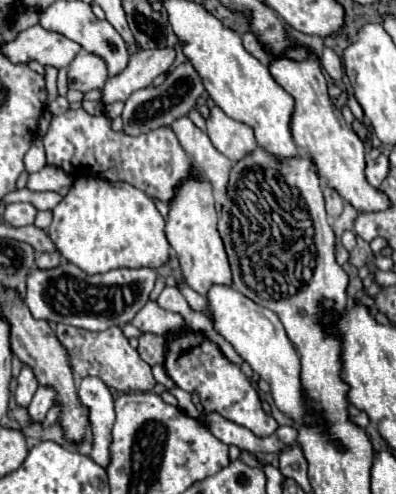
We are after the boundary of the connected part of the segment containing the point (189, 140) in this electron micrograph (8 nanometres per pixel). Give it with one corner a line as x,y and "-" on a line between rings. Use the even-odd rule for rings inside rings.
181,116
171,124
173,132
177,134
183,150
193,158
197,170
203,174
207,182
211,182
213,190
225,192
229,182
229,172
233,168
233,162
225,158
209,140
209,136
199,130
189,116

